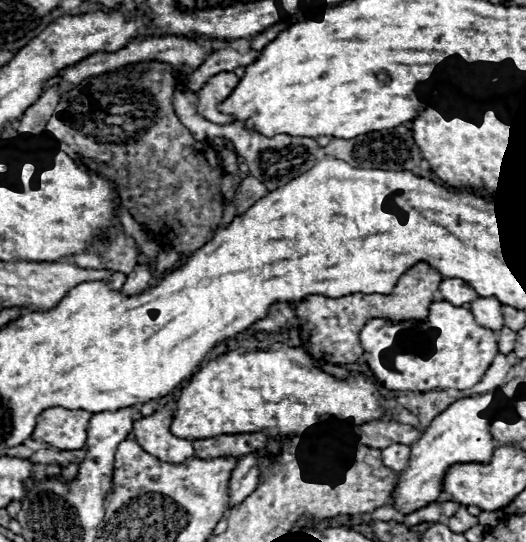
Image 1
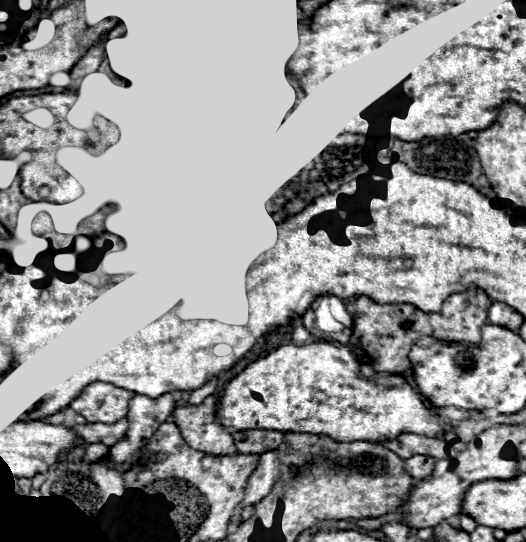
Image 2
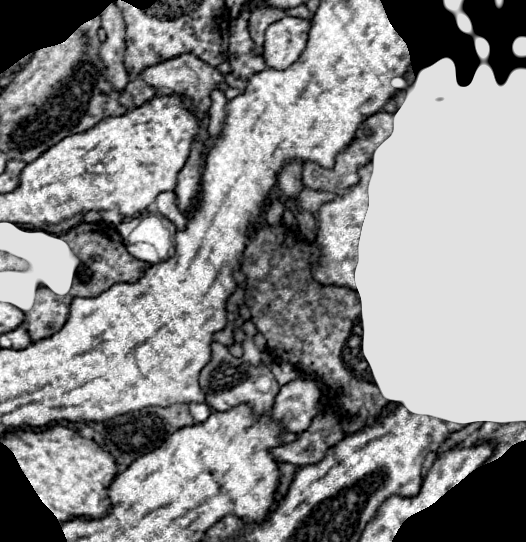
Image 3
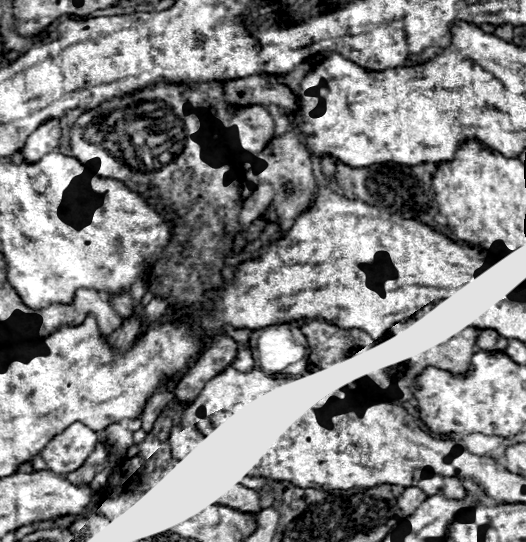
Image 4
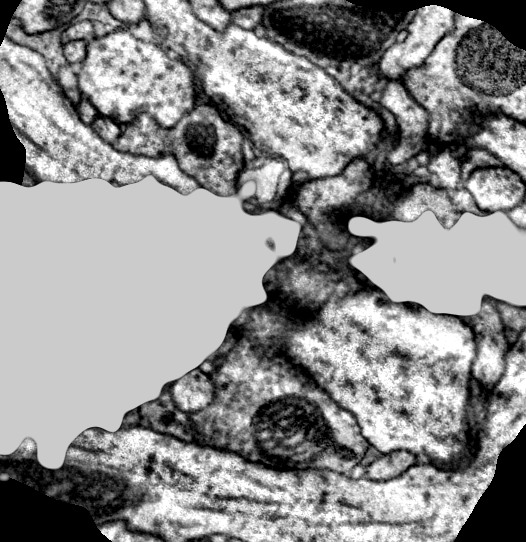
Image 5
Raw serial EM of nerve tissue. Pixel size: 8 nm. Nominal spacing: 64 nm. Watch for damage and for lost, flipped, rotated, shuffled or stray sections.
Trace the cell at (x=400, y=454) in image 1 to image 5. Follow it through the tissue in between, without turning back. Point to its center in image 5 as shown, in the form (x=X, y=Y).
(x=246, y=18)

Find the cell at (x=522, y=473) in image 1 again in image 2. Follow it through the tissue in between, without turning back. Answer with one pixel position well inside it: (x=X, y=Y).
(x=510, y=505)

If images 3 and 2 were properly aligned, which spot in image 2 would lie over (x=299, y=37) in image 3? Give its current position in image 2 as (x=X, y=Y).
(x=92, y=398)

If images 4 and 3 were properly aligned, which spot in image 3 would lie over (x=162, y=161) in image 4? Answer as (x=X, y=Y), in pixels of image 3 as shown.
(x=350, y=334)

